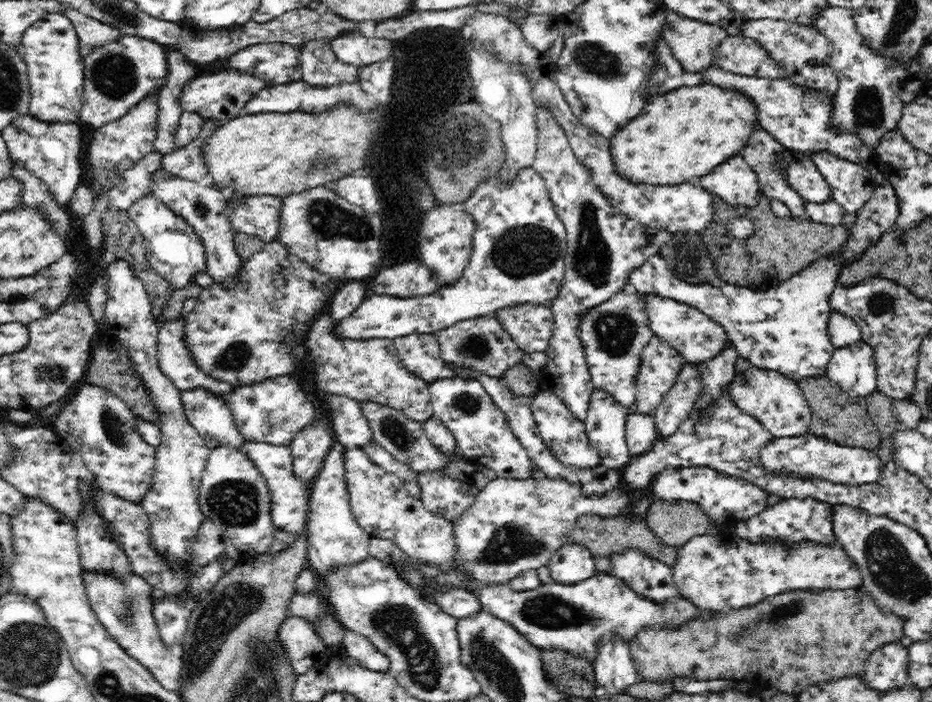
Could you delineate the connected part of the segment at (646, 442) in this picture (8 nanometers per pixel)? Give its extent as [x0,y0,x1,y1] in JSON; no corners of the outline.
[625,411,660,456]

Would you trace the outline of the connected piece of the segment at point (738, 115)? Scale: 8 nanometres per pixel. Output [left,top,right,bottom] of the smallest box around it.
[610,83,758,185]

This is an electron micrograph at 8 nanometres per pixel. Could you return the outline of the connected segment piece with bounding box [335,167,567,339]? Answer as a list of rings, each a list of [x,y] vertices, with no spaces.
[[[533,167],[522,169],[519,176],[509,183],[500,181],[500,176],[495,175],[481,182],[463,204],[462,210],[468,213],[475,223],[475,232],[470,263],[464,274],[455,280],[456,284],[441,286],[433,294],[420,297],[376,295],[366,298],[350,316],[337,322],[335,334],[338,334],[339,338],[393,339],[414,333],[436,334],[461,320],[494,316],[496,311],[512,307],[514,304],[534,303],[549,307],[550,302],[561,292],[560,282],[564,280],[567,233],[548,196],[544,179]]]

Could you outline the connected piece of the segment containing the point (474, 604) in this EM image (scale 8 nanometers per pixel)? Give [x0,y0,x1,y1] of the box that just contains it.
[434,589,484,619]

